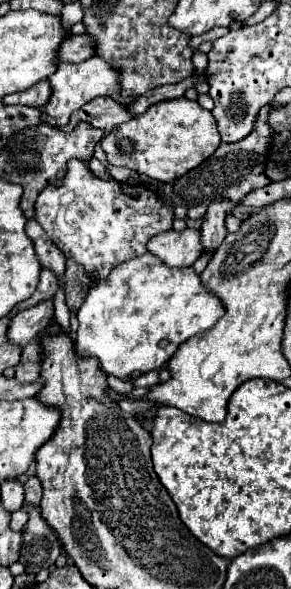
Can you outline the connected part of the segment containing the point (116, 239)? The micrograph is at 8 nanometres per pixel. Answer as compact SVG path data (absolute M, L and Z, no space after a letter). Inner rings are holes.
M72 159L68 161L62 185L46 187L38 195L34 219L66 257L84 265L84 269L100 281L118 263L144 255L150 237L172 229L174 213L172 207L164 205L150 187L98 179L86 163Z

